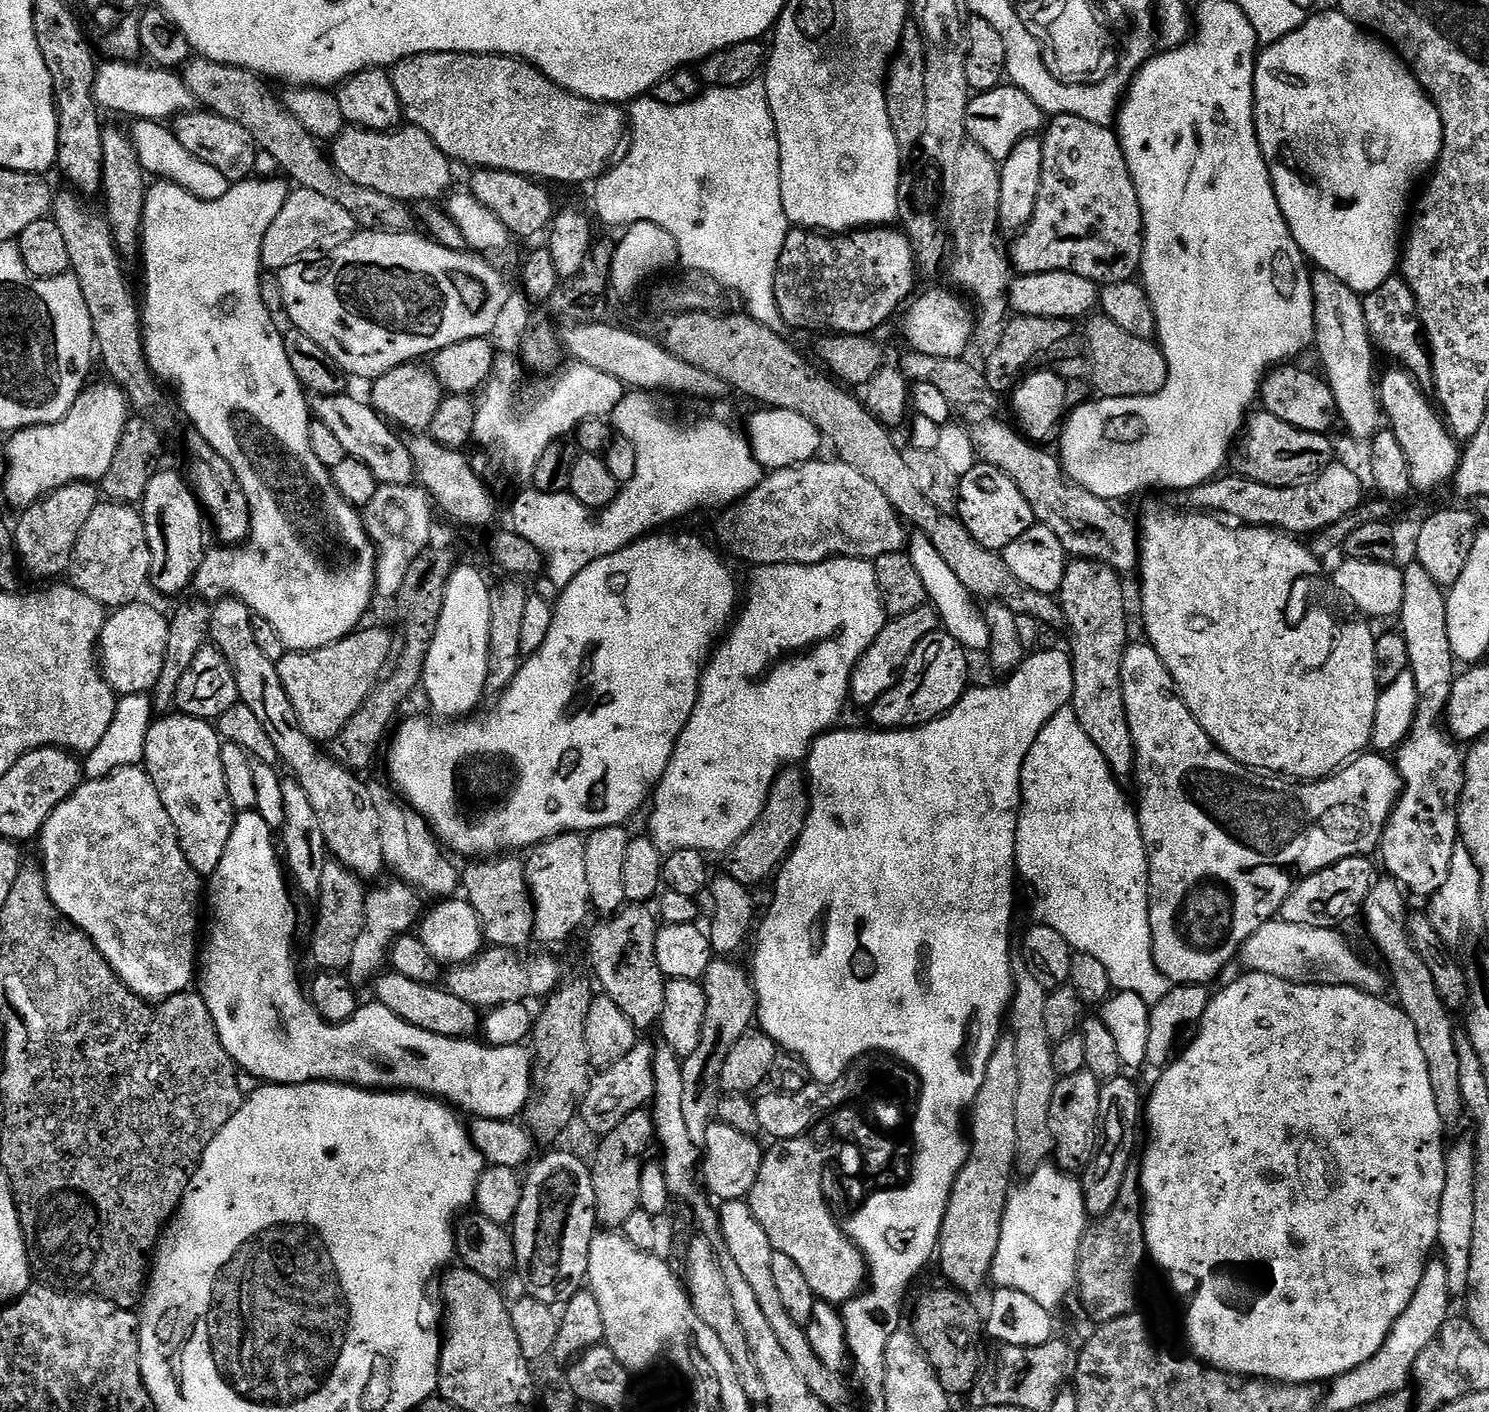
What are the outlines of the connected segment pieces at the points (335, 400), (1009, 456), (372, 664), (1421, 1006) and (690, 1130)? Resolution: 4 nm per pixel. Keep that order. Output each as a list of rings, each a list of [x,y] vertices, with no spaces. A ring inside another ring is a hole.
[[[348,395],[319,397],[314,404],[315,419],[324,424],[326,430],[330,430],[334,438],[338,438],[338,442],[342,442],[345,457],[365,464],[370,474],[374,474],[377,485],[387,485],[388,471],[392,468],[392,452],[388,449],[388,439],[391,438],[393,429],[389,421],[385,420],[371,403],[364,401],[363,404],[362,401]]]
[[[996,420],[976,425],[977,428],[973,427],[970,435],[976,446],[977,457],[983,463],[985,460],[989,469],[1008,477],[1018,486],[1022,498],[1026,498],[1030,504],[1036,524],[1051,530],[1054,538],[1062,542],[1069,557],[1107,564],[1121,574],[1137,571],[1140,558],[1137,529],[1126,517],[1119,516],[1109,501],[1090,494],[1087,488],[1079,488],[1065,476],[1059,459],[1053,453],[1051,456],[1040,449],[1043,447],[1025,442],[1015,427],[1007,428],[1004,424],[996,423]]]
[[[361,627],[330,646],[313,652],[288,652],[275,661],[276,673],[294,706],[300,728],[317,742],[331,742],[366,702],[390,655],[380,628]]]
[[[1380,878],[1373,883],[1370,894],[1362,909],[1362,921],[1368,927],[1368,936],[1376,943],[1388,972],[1392,975],[1392,984],[1396,987],[1395,999],[1398,1007],[1410,1020],[1414,1034],[1417,1035],[1418,1046],[1426,1058],[1426,1066],[1430,1074],[1430,1086],[1434,1090],[1434,1102],[1438,1106],[1438,1114],[1445,1125],[1452,1123],[1461,1115],[1465,1115],[1462,1098],[1462,1082],[1460,1081],[1460,1063],[1458,1062],[1458,1039],[1452,1029],[1452,1020],[1444,1003],[1434,990],[1434,978],[1430,978],[1430,970],[1412,945],[1412,937],[1408,935],[1410,911],[1404,905],[1406,893],[1395,880]],[[1384,879],[1384,880],[1383,880]],[[1400,999],[1400,1000],[1399,1000]]]
[[[726,958],[713,959],[710,967],[702,978],[702,987],[704,997],[706,998],[706,1012],[703,1015],[702,1034],[699,1035],[698,1046],[694,1051],[687,1053],[687,1056],[681,1063],[681,1072],[683,1074],[683,1092],[685,1095],[682,1102],[682,1114],[685,1115],[686,1130],[692,1144],[702,1146],[705,1142],[706,1130],[712,1125],[712,1113],[714,1110],[713,1103],[709,1100],[693,1100],[692,1095],[700,1091],[704,1080],[712,1077],[719,1077],[721,1067],[724,1065],[725,1058],[729,1056],[730,1050],[733,1049],[734,1043],[745,1035],[753,1025],[755,1019],[755,993],[751,985],[749,975],[744,973],[734,964],[735,961]]]

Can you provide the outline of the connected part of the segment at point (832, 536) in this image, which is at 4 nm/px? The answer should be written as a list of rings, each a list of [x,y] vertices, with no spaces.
[[[815,458],[795,467],[769,471],[757,488],[755,485],[747,496],[719,513],[720,521],[716,524],[716,536],[721,544],[719,547],[729,557],[737,556],[751,566],[820,564],[833,558],[874,562],[879,556],[891,552],[903,553],[906,548],[906,524],[894,506],[886,502],[882,490],[862,478],[862,474],[858,474],[858,470],[849,464],[842,463],[838,458],[831,459]]]

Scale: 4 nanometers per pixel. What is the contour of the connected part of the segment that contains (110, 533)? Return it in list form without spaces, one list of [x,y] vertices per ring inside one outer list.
[[[119,502],[97,503],[78,534],[72,551],[72,563],[68,565],[66,572],[67,575],[72,575],[71,587],[94,598],[94,602],[98,602],[105,609],[115,610],[133,603],[139,597],[136,595],[143,590],[144,584],[146,588],[150,580],[150,557],[143,515],[135,507],[125,506]]]

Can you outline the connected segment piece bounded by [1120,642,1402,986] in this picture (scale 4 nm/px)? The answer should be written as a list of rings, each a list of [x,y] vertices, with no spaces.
[[[1146,642],[1133,643],[1124,651],[1122,658],[1121,696],[1124,699],[1125,718],[1128,720],[1128,730],[1132,735],[1132,750],[1134,753],[1134,781],[1140,791],[1140,808],[1138,804],[1138,821],[1144,849],[1148,852],[1148,917],[1152,931],[1152,957],[1156,968],[1168,979],[1169,985],[1203,984],[1211,985],[1211,980],[1227,966],[1231,960],[1237,959],[1240,945],[1250,938],[1250,934],[1258,931],[1265,922],[1273,919],[1279,913],[1280,907],[1292,892],[1297,878],[1311,876],[1312,873],[1328,868],[1340,860],[1351,856],[1371,857],[1379,849],[1380,839],[1388,825],[1388,815],[1396,807],[1400,795],[1400,774],[1395,763],[1384,754],[1361,754],[1339,772],[1315,782],[1285,782],[1280,778],[1269,778],[1251,768],[1245,768],[1229,760],[1223,752],[1199,752],[1196,749],[1196,736],[1200,732],[1195,718],[1184,701],[1176,695],[1170,674],[1155,650]]]

